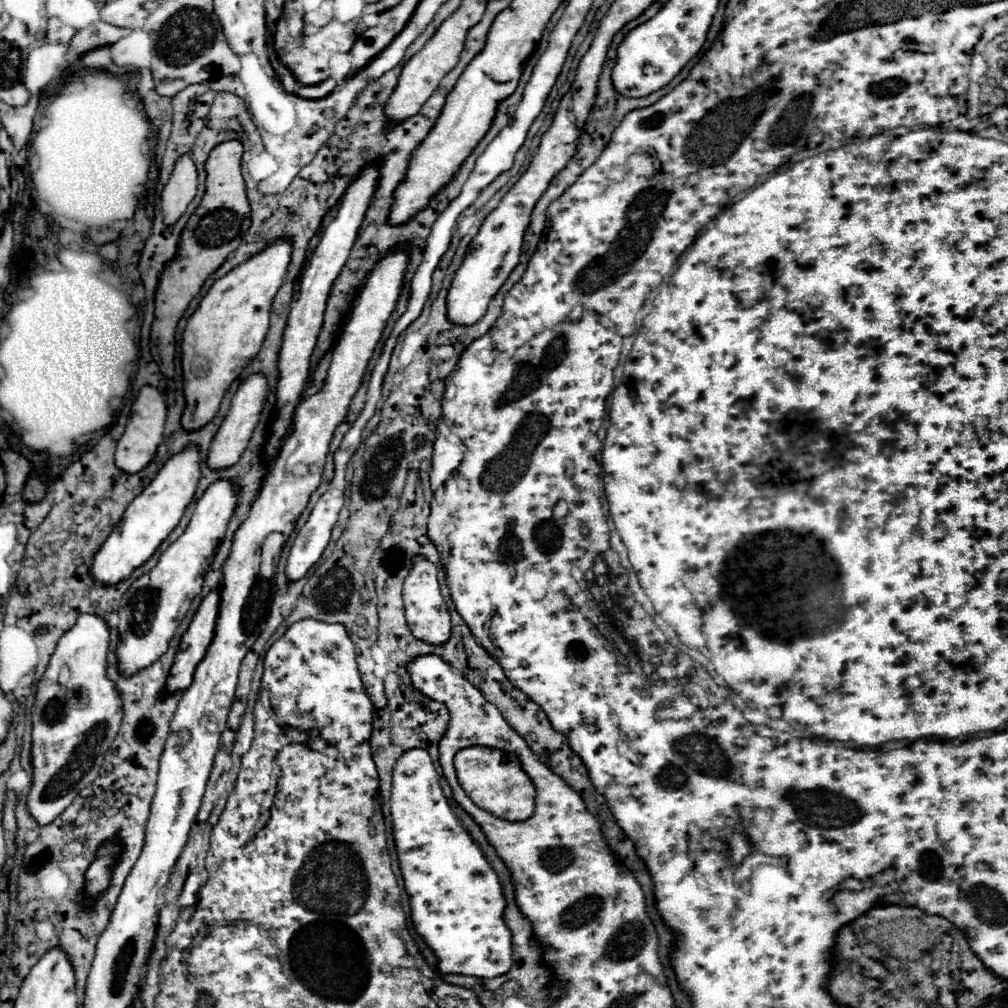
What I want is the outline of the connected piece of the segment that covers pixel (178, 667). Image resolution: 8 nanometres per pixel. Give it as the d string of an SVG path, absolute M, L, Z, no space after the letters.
M213 590L203 598L187 632L181 638L175 662L171 666L171 672L169 672L165 690L163 690L165 696L175 694L179 690L187 690L191 686L195 666L201 662L207 646L213 640L217 608L219 608L219 592Z

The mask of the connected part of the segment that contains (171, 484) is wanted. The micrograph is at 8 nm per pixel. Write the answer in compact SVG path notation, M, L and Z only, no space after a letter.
M185 448L181 454L175 454L165 462L153 482L127 506L121 522L113 528L107 540L101 544L99 552L93 558L89 574L103 586L115 586L129 574L145 564L161 542L175 530L187 504L193 500L195 488L199 482L199 452L195 448Z

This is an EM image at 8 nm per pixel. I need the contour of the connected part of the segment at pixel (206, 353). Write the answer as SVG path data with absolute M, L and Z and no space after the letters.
M269 242L269 246L233 268L223 278L215 280L209 292L203 296L199 308L187 320L183 332L183 394L185 408L181 426L187 432L207 426L219 410L219 404L229 390L231 382L247 368L247 364L259 354L265 334L269 330L271 302L283 284L291 258L291 244Z

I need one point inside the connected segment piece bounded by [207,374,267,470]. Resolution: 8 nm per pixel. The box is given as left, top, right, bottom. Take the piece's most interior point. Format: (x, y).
(232, 438)

